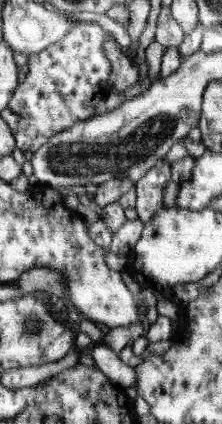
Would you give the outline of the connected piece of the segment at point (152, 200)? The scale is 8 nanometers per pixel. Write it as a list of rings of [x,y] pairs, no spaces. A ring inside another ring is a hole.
[[[166,156],[155,168],[150,169],[142,179],[134,183],[137,191],[135,203],[138,219],[143,222],[144,227],[150,223],[150,219],[164,209],[162,203],[162,193],[168,183],[171,183],[173,170],[166,161]]]

